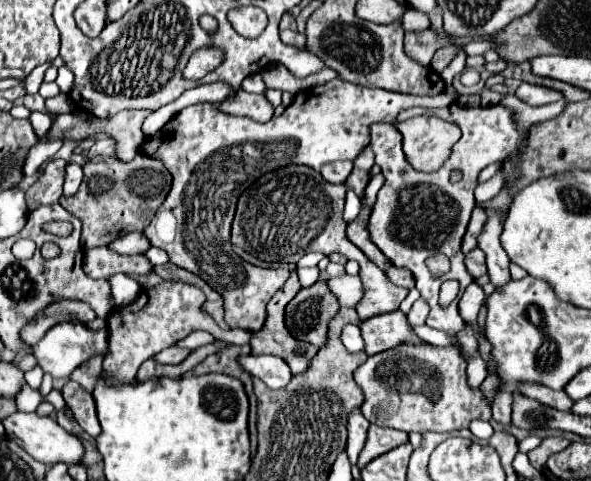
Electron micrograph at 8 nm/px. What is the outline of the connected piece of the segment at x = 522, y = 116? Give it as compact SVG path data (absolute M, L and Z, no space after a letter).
M507 95L503 101L503 105L509 105L515 115L517 115L517 121L519 121L519 127L523 131L527 131L531 125L535 123L541 123L541 121L549 121L551 117L557 117L565 105L567 105L567 99L561 99L557 103L551 103L551 105L541 105L541 107L531 107L523 101L519 101L515 95Z

